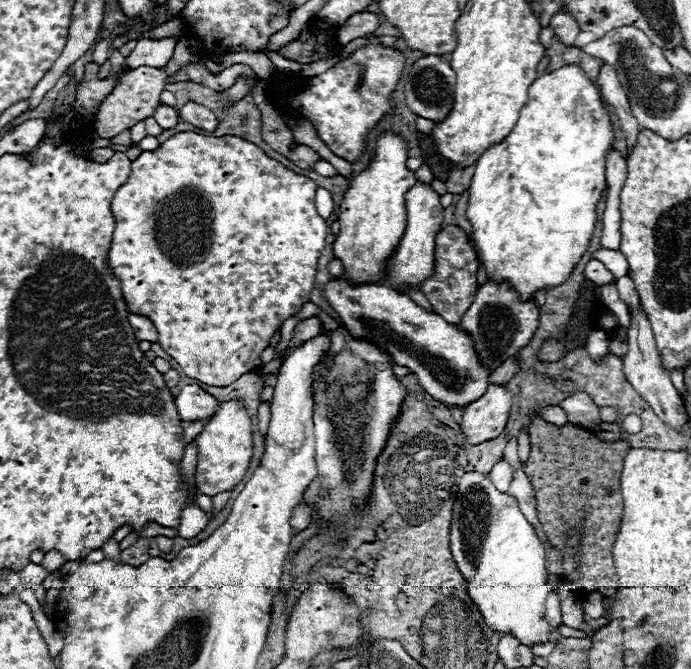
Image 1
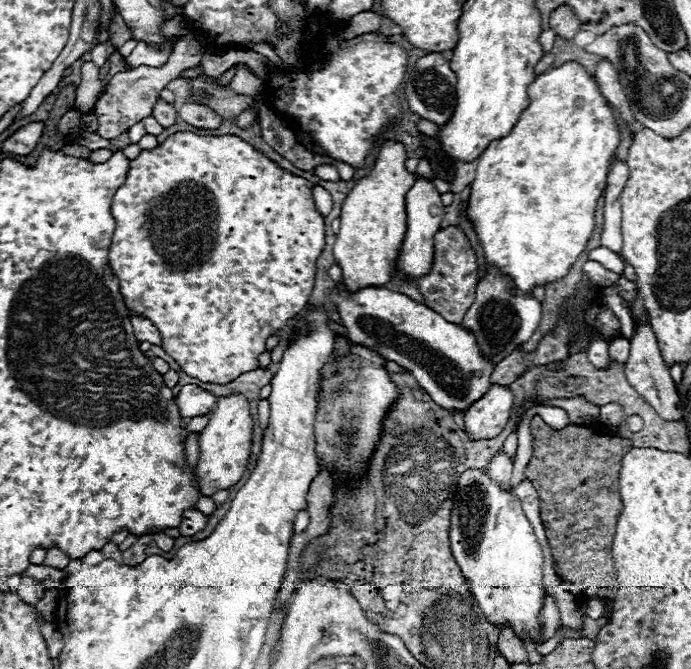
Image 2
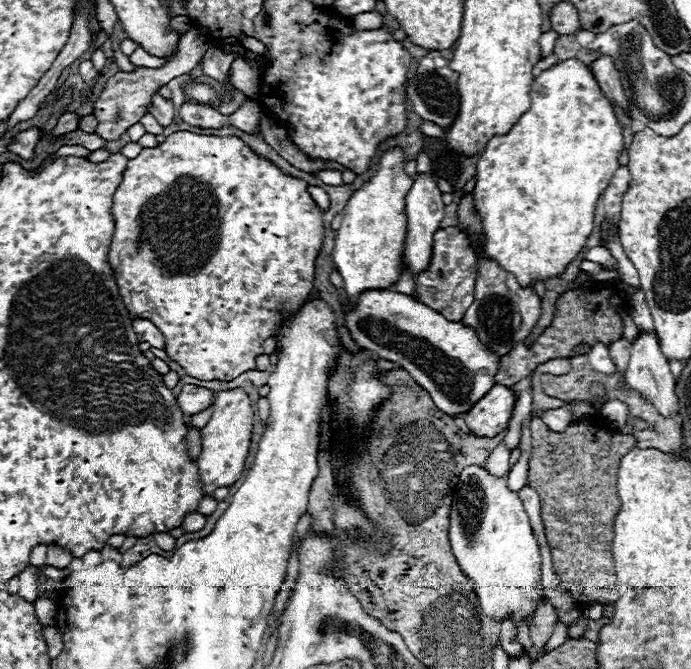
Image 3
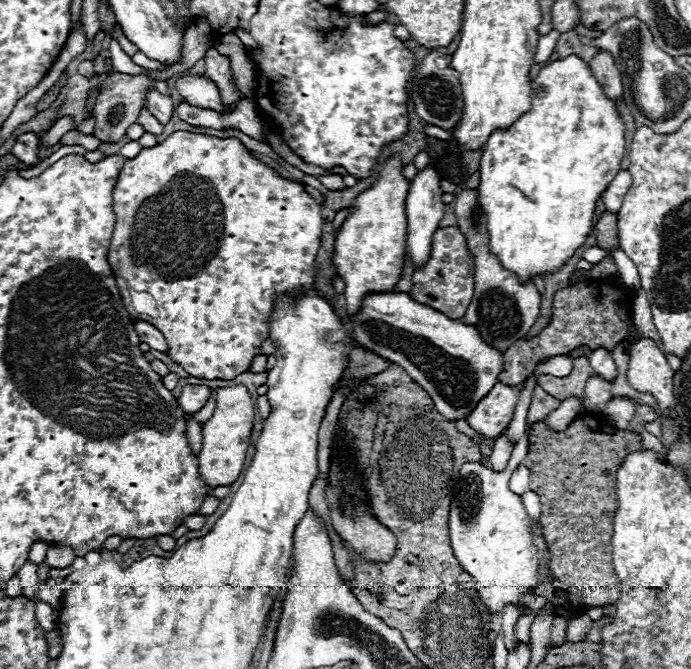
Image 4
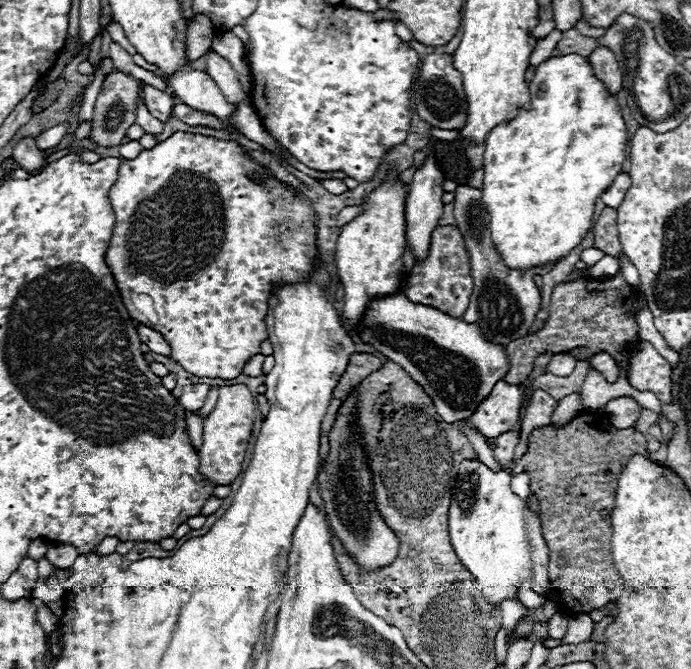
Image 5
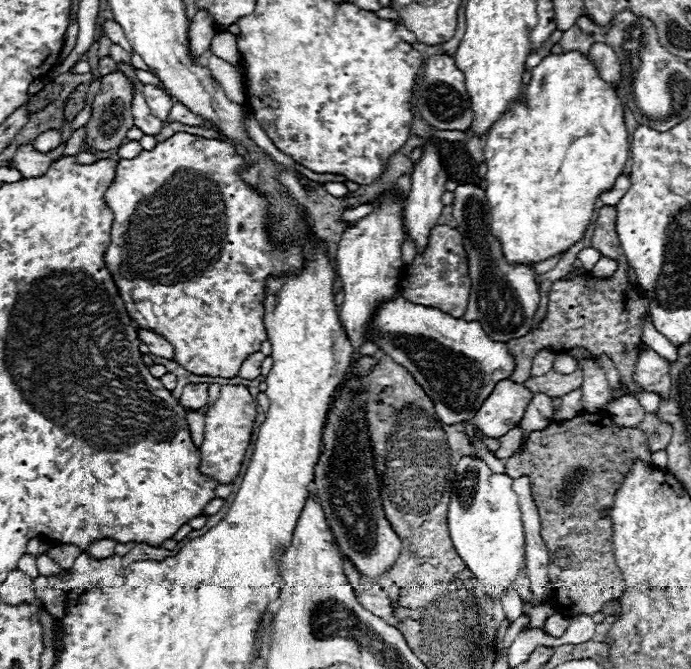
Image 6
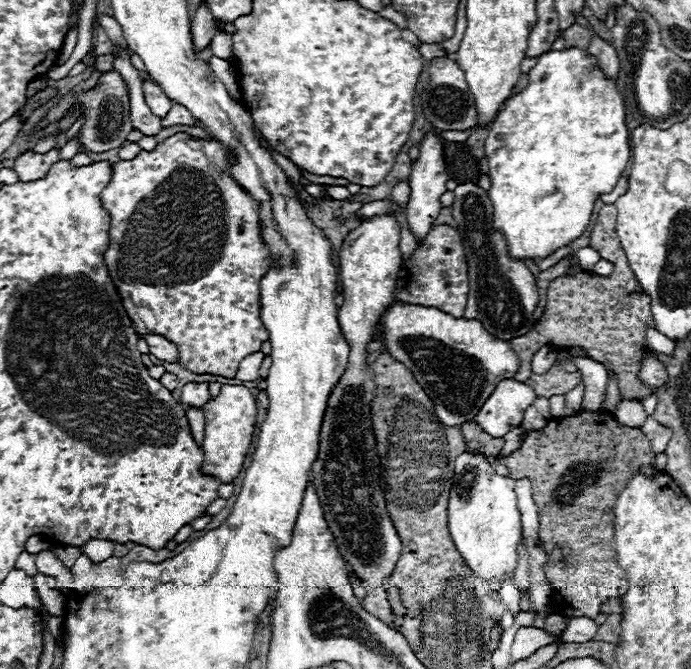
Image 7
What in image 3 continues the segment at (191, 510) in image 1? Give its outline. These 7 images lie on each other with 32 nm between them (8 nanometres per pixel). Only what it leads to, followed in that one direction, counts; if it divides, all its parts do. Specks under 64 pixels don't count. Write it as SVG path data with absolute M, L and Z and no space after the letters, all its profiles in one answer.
M190 512L190 514L184 518L184 522L182 522L182 526L184 526L186 532L198 532L198 530L204 528L204 524L206 524L206 516L202 516L202 514L198 514L198 512Z

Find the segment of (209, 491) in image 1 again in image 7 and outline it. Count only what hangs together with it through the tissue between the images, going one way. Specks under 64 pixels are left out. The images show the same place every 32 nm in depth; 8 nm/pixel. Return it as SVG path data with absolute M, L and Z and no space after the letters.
M222 386L220 394L212 400L208 400L202 406L204 414L206 414L206 432L204 432L204 466L202 470L206 474L212 474L216 478L220 478L222 482L232 482L246 460L246 452L252 444L252 436L254 436L254 428L256 428L256 398L250 394L248 388L244 386Z

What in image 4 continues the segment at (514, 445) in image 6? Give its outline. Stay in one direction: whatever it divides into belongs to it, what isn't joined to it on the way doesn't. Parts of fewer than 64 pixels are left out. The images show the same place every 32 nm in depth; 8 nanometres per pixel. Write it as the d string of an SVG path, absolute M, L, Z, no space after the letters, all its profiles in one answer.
M502 434L500 438L496 438L496 444L492 448L492 470L494 472L502 472L512 456L512 448L514 444L508 440L506 434Z

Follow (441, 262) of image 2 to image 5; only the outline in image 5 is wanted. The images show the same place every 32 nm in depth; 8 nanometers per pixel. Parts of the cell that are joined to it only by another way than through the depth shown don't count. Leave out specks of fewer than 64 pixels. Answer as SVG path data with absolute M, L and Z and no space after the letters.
M436 226L430 238L430 250L424 260L416 260L410 274L404 276L406 288L400 290L408 300L424 306L432 306L450 314L452 318L462 318L468 308L472 294L470 258L464 248L464 238L454 226Z

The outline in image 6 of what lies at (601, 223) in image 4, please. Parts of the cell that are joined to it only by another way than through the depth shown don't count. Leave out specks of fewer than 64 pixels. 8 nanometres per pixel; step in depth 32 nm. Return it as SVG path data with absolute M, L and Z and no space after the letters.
M604 206L598 212L598 220L592 232L592 248L602 256L616 260L618 268L610 278L596 278L580 274L570 280L556 280L548 292L548 310L538 328L530 330L522 338L508 342L510 352L516 358L516 370L510 376L512 382L526 382L530 378L530 368L536 352L542 348L552 348L554 352L564 352L574 346L586 348L592 358L608 356L620 376L620 382L628 388L630 394L646 392L634 382L634 368L642 346L642 318L650 312L650 300L642 294L638 284L632 284L628 278L628 262L622 252L618 234L616 234L616 208Z

